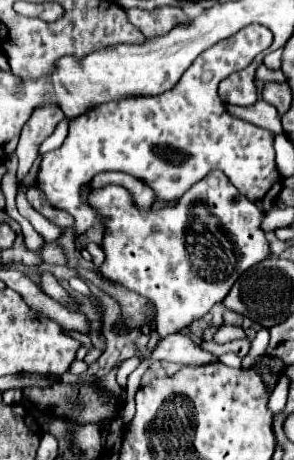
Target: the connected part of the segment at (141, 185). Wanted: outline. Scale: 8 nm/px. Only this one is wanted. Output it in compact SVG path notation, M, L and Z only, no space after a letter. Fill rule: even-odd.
M98 173L98 177L94 177L92 185L94 187L104 187L108 183L116 183L116 185L124 185L132 197L134 197L134 203L140 207L140 209L148 209L154 205L156 197L152 193L152 189L138 177L130 177L126 173Z

